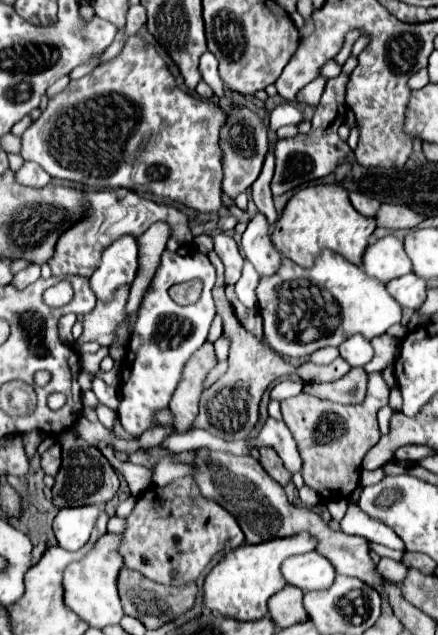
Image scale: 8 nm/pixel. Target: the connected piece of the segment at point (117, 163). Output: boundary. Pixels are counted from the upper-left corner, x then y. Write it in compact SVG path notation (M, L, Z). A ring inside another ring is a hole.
M130 36L120 56L80 80L72 80L62 94L48 102L42 116L24 132L20 154L24 160L40 164L52 178L80 182L86 188L144 188L200 212L218 212L222 206L218 148L222 124L224 112L218 106L180 90L158 52L140 36Z

